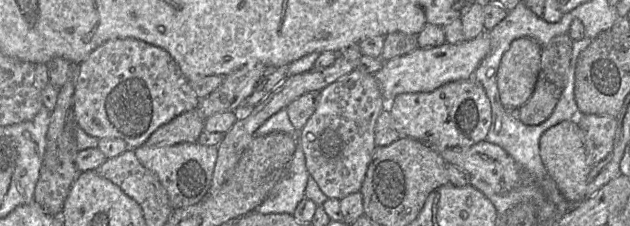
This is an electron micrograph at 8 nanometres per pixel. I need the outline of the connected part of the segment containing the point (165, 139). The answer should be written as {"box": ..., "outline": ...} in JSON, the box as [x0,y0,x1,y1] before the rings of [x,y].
{"box":[144,108,204,147],"outline":[[[197,108],[184,112],[160,126],[150,135],[144,145],[162,147],[179,143],[194,143],[204,129],[204,121]]]}

